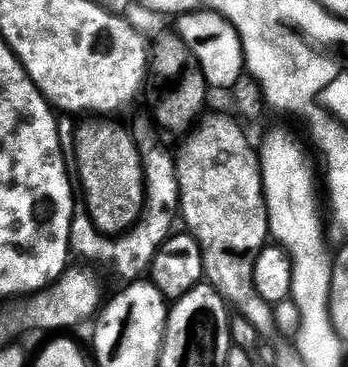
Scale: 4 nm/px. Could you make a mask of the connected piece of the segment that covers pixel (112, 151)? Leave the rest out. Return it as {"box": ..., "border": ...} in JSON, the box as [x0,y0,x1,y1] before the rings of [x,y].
{"box":[75,118,146,237],"border":[[[88,118],[77,125],[75,154],[82,200],[97,231],[119,237],[131,230],[145,213],[146,182],[142,155],[133,133],[108,118]]]}

